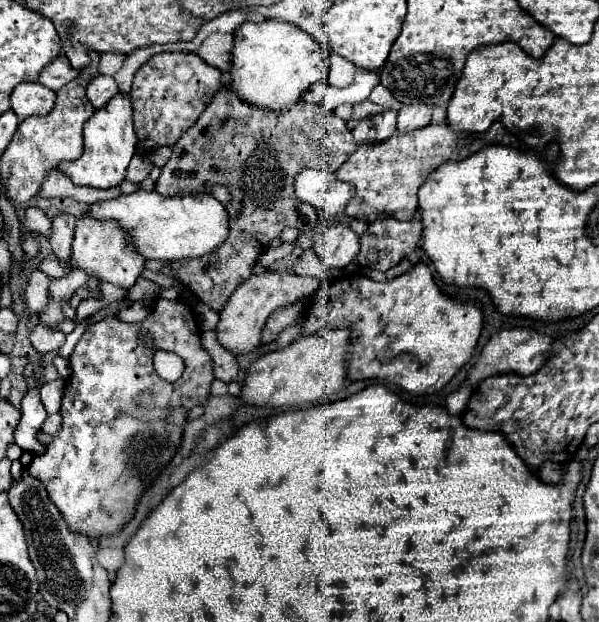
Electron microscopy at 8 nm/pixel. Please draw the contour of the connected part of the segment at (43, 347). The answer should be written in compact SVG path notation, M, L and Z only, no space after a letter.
M38 324L34 330L32 330L32 344L34 348L40 352L40 354L46 354L46 352L56 352L62 344L64 344L64 334L62 332L56 332L56 330L50 330L46 328L44 324Z

